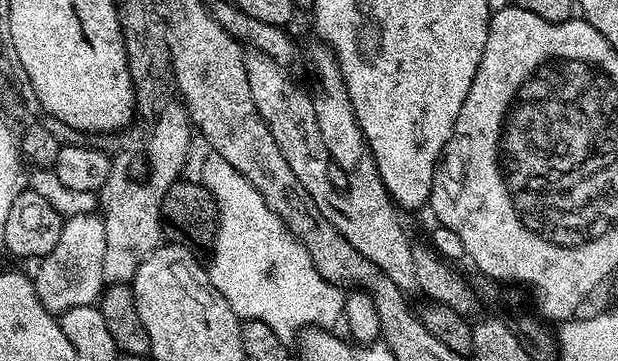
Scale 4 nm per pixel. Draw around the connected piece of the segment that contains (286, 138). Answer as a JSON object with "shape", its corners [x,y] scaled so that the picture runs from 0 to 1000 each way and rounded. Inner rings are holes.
{"shape":[[[403,139],[395,147],[400,227],[406,238],[406,271],[416,296],[416,313],[439,360],[439,382],[451,404],[458,438],[464,438],[464,460],[484,493],[487,521],[495,543],[506,551],[506,573],[513,576],[529,615],[545,609],[550,560],[542,548],[542,524],[532,501],[536,446],[531,418],[524,410],[518,380],[516,349],[511,343],[511,305],[506,294],[508,269],[498,266],[464,202],[456,180],[442,166],[429,144]]]}

